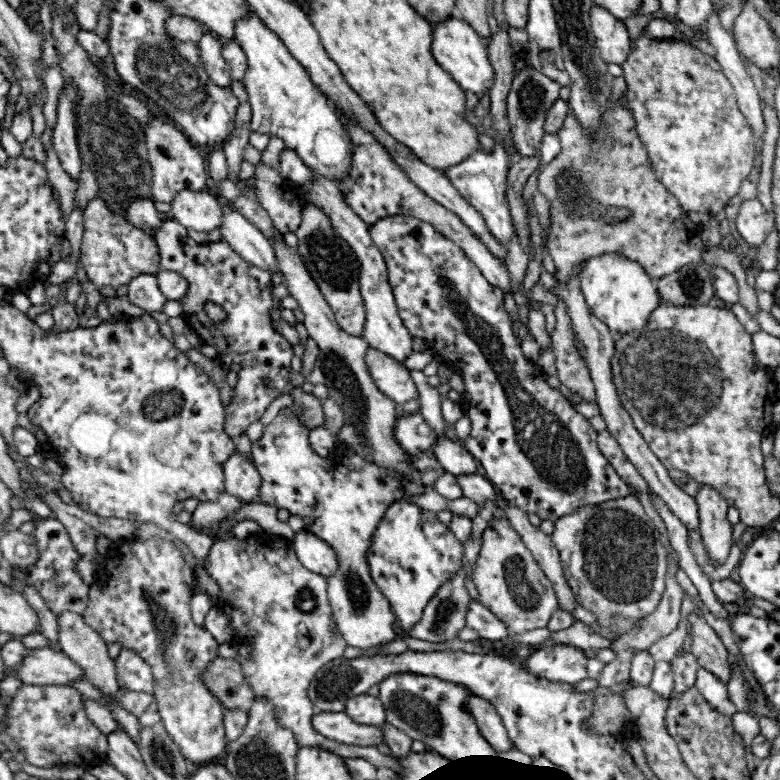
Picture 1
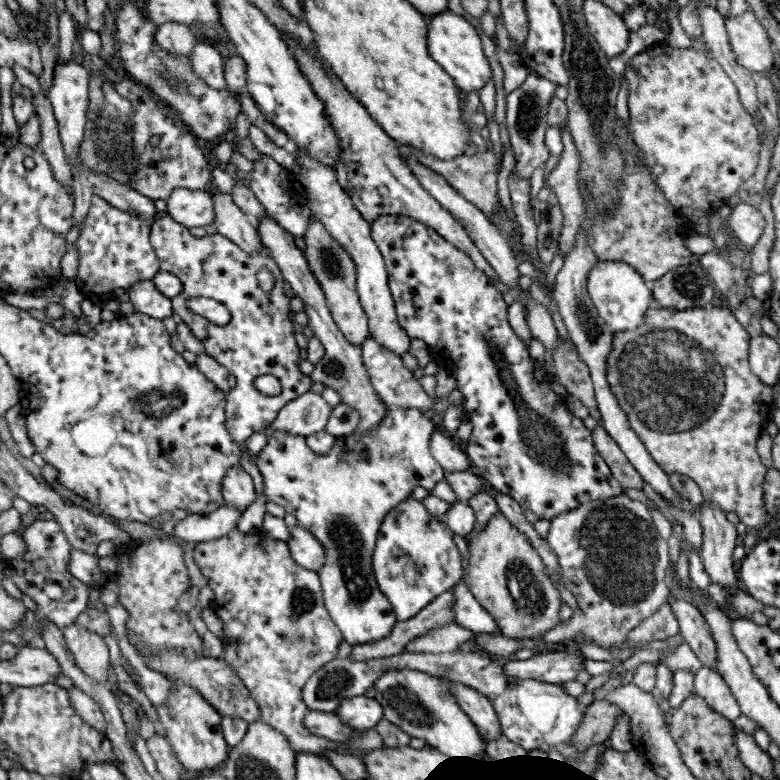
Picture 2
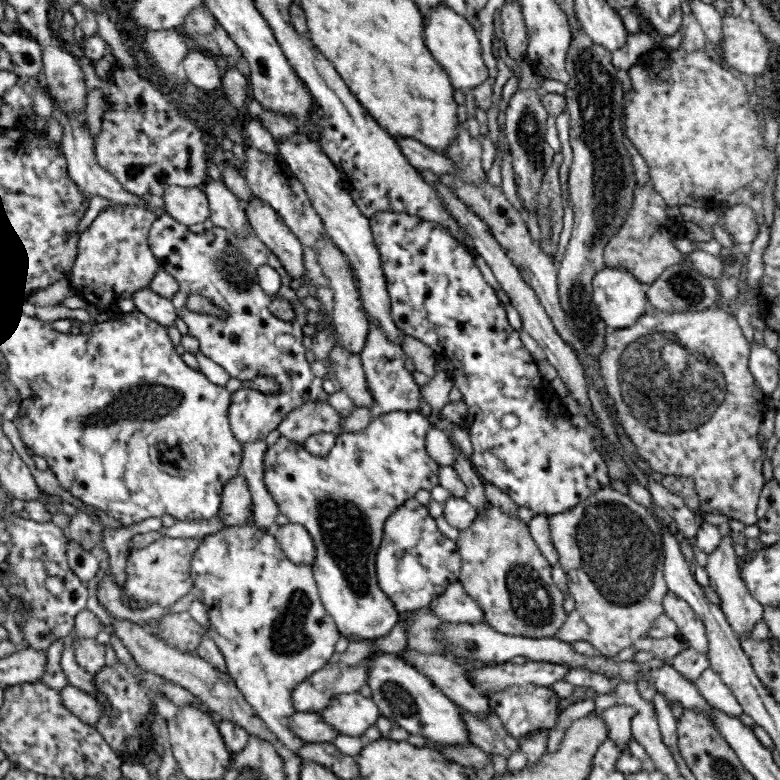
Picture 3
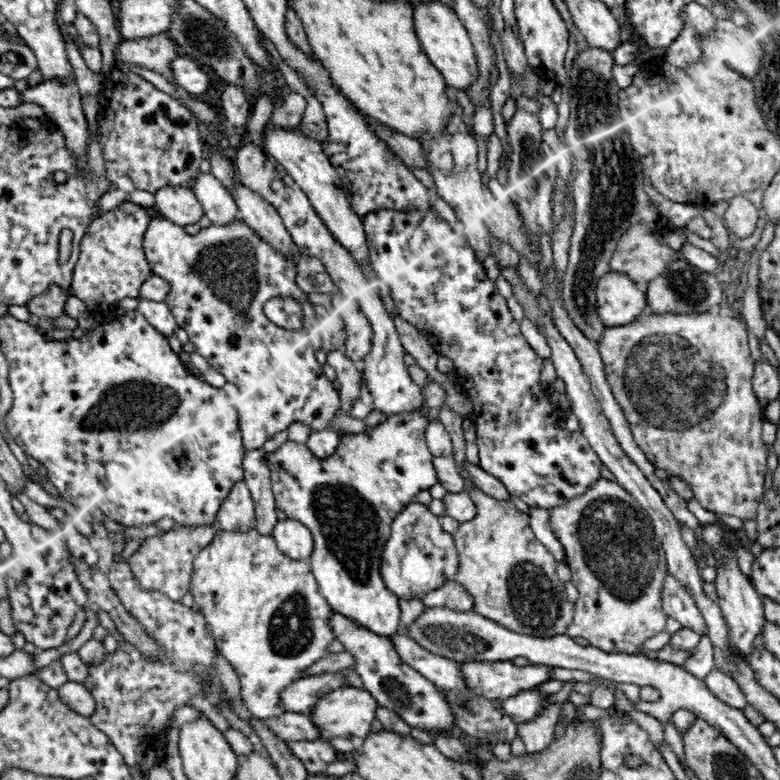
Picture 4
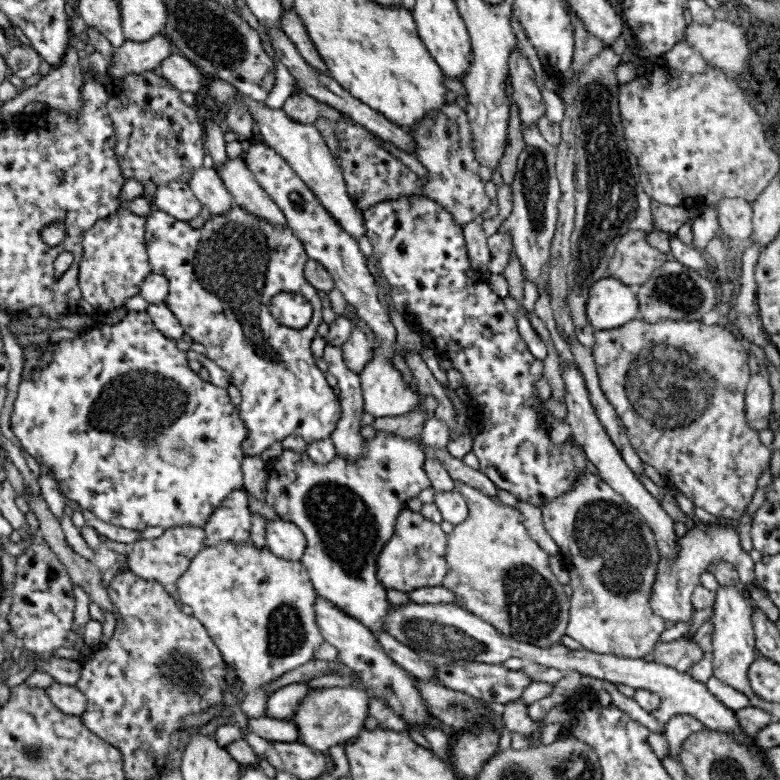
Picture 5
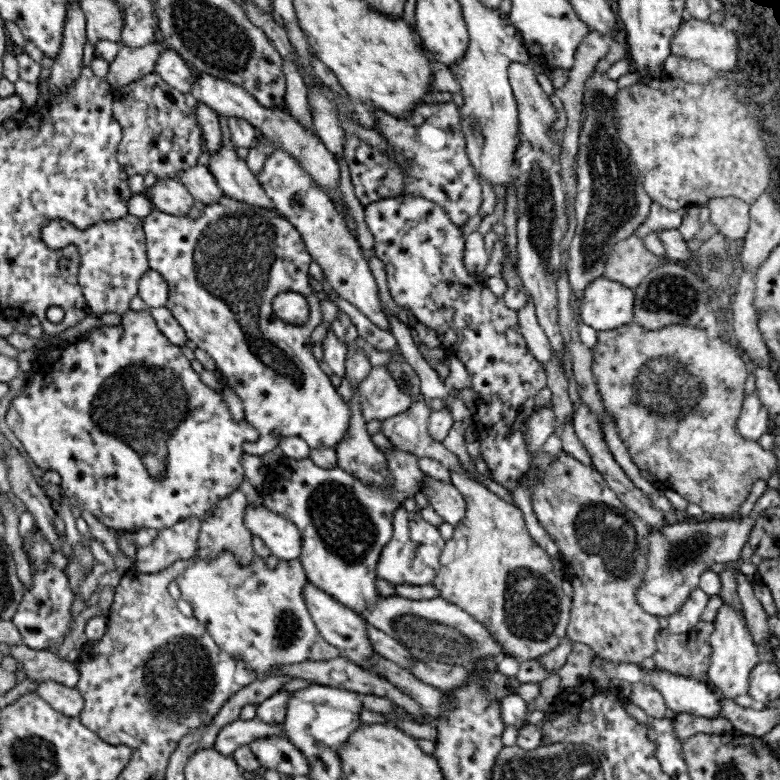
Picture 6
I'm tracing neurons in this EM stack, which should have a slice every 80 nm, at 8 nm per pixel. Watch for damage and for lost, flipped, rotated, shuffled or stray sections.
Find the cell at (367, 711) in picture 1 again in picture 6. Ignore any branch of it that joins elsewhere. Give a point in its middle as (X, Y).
(317, 720)

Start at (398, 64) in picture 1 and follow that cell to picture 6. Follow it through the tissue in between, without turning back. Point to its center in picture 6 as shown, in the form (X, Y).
(377, 59)

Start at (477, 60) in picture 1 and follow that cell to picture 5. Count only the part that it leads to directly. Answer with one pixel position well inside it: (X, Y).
(438, 23)

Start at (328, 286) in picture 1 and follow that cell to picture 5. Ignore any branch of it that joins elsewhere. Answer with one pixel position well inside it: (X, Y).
(356, 352)

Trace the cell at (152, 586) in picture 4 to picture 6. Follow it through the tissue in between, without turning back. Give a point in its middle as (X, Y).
(178, 544)

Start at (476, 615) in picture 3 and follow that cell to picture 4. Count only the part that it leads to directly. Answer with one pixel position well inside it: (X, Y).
(450, 595)

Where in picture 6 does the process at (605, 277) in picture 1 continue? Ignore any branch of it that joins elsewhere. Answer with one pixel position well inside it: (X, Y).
(605, 305)

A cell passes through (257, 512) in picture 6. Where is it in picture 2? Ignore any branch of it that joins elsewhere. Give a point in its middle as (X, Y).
(307, 553)

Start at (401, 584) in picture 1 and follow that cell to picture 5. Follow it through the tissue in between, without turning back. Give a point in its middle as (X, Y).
(416, 557)

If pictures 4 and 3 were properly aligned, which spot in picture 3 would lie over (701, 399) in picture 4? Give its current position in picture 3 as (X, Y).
(698, 401)

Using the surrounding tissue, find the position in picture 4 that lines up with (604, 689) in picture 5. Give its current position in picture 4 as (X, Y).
(607, 687)

